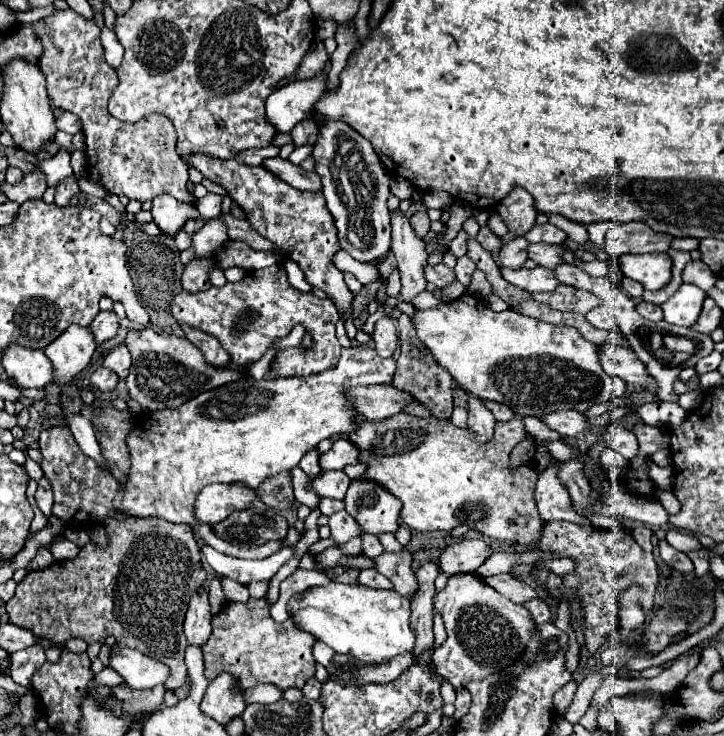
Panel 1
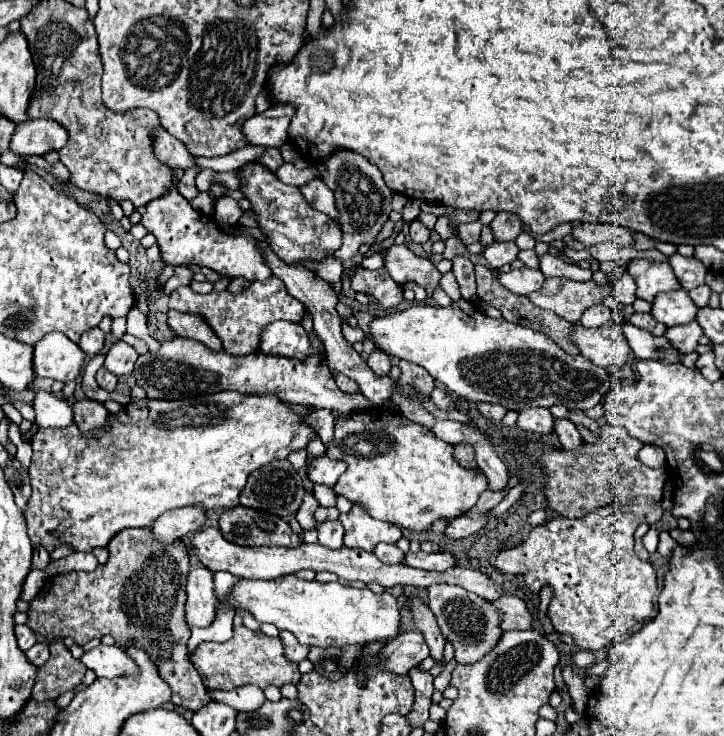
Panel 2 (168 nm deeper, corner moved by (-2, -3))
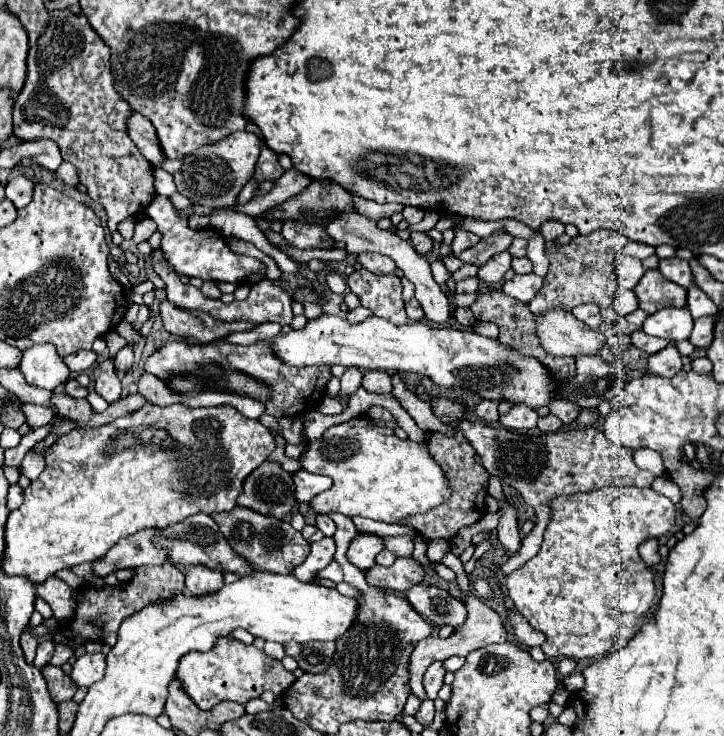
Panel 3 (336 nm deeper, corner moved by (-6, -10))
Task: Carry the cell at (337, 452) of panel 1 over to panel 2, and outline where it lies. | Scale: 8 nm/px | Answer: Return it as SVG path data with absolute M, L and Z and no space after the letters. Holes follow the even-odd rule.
M322 455L308 463L306 473L308 473L310 481L332 487L338 481L338 477L344 473L346 467L348 465L344 465L344 461L332 461L328 455Z

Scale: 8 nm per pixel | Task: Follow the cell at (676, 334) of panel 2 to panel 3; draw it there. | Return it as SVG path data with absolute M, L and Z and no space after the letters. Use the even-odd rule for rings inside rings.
M668 344L664 350L648 358L648 374L668 378L668 376L676 376L680 370L682 370L682 356L672 344Z

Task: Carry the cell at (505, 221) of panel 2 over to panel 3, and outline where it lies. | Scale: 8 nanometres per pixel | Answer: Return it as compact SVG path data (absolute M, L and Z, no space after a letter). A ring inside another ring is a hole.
M496 232L488 238L482 238L476 246L472 248L466 248L464 252L458 254L458 258L464 262L464 264L474 264L474 266L482 266L486 264L486 260L490 260L494 254L498 252L504 252L510 244L512 244L512 236L510 234L504 234L504 232Z

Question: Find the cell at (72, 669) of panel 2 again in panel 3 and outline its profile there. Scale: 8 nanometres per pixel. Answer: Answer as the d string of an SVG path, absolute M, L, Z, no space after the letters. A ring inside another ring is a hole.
M46 666L42 670L46 682L48 682L48 690L50 690L50 696L56 704L64 702L64 700L72 700L74 692L76 692L76 684L72 684L70 676L62 672L62 668L58 666Z

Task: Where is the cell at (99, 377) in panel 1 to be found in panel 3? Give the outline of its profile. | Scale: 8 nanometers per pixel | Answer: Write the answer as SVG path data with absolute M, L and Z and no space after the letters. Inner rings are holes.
M112 358L110 360L104 360L100 362L96 368L94 368L94 390L96 394L100 394L106 402L116 402L120 398L120 380L114 372L114 364L112 364Z

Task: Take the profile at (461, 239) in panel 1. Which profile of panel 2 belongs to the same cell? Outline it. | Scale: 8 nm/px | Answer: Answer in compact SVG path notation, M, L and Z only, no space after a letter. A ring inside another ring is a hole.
M458 255L454 257L454 267L452 267L456 281L460 285L460 293L464 299L474 301L476 295L476 279L474 279L474 265L466 255Z

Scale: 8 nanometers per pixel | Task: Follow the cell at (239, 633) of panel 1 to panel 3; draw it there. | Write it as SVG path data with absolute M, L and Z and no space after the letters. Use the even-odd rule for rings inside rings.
M224 636L216 640L212 650L208 652L188 652L184 658L180 658L176 678L188 692L190 700L200 710L210 710L212 706L232 700L242 706L246 706L248 700L258 698L264 690L272 690L276 696L280 696L286 688L292 686L296 680L292 672L284 670L278 660L268 658L262 650L254 646L244 646L232 636Z

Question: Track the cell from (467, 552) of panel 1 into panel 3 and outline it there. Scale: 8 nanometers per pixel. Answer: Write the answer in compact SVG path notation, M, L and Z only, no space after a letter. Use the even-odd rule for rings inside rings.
M396 558L392 566L374 566L366 570L364 576L368 584L380 590L404 592L406 588L412 588L414 584L420 584L424 580L424 568L414 558Z

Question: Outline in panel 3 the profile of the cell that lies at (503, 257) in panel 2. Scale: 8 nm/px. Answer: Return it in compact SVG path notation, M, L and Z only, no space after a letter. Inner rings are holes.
M500 252L500 254L492 256L492 260L488 260L484 266L480 266L476 278L488 286L498 284L504 278L504 274L510 270L510 260L512 260L512 256L508 252Z

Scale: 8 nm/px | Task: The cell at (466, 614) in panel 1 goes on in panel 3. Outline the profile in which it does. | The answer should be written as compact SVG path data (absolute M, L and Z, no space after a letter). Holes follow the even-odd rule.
M416 584L404 592L404 598L412 608L426 618L428 622L442 626L448 624L452 628L458 628L466 620L466 606L462 600L452 598L446 590L428 586L428 584Z

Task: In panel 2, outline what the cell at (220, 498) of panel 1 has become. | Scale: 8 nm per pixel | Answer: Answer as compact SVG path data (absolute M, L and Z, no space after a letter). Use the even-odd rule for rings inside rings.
M190 505L190 507L180 507L180 509L172 509L168 513L164 513L162 517L158 517L152 525L154 537L164 541L164 543L172 543L176 539L186 537L188 533L200 531L204 527L208 519L208 511L200 509L200 505Z

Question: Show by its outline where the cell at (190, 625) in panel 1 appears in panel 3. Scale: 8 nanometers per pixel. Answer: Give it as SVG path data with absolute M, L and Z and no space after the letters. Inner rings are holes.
M202 564L192 566L184 576L186 576L184 580L186 588L192 594L210 594L210 592L216 592L224 584L220 570L204 568Z

